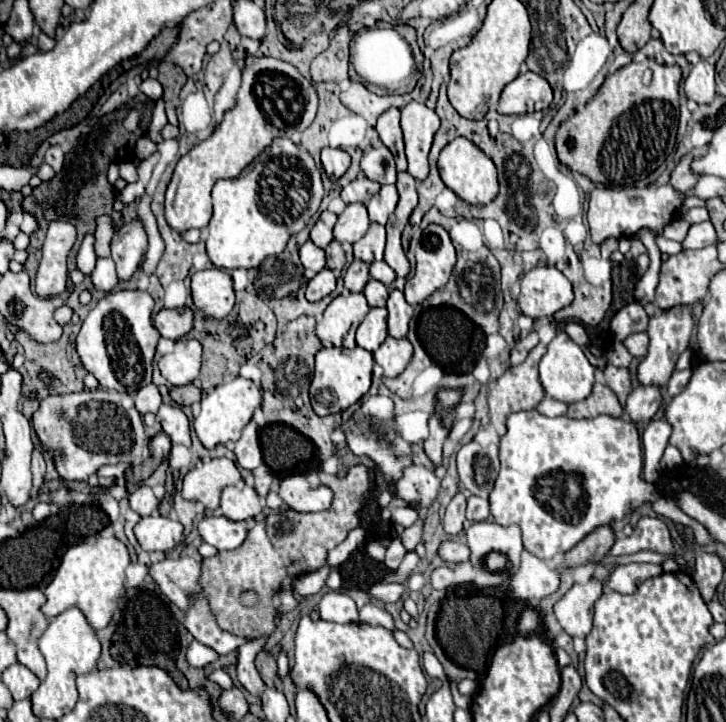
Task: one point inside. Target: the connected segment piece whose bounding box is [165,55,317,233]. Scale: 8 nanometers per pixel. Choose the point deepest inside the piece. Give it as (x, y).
(275, 100)

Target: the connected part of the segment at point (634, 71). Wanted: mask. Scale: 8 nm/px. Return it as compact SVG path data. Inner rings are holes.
M645 59L641 63L629 63L621 69L617 69L613 75L605 79L599 93L587 103L587 107L581 113L571 115L567 121L561 123L557 135L555 135L555 147L559 161L569 167L571 171L577 171L585 177L589 177L593 183L603 183L607 187L625 187L633 185L641 177L653 173L675 149L675 135L679 125L679 89L682 80L682 71L673 65L657 65L653 59ZM651 69L653 79L649 85L643 85L643 71Z

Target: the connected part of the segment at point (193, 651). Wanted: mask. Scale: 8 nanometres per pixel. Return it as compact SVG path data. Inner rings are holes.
M195 639L187 647L187 661L197 669L205 669L207 665L211 665L217 659L219 659L219 655L215 649L211 649L211 647L195 641Z

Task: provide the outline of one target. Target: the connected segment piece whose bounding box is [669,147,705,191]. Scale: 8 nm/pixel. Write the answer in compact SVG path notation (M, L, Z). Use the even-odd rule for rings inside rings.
M699 147L699 149L693 149L687 157L681 159L681 163L677 165L677 169L673 171L671 175L671 185L677 187L677 191L687 191L691 189L695 183L697 183L697 175L689 175L689 159L693 159L693 155L697 155L697 151L705 151L705 147Z

